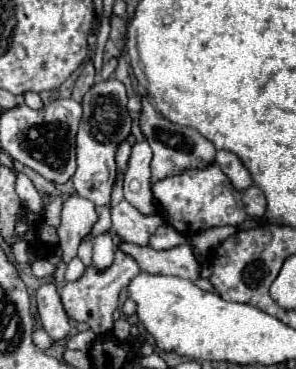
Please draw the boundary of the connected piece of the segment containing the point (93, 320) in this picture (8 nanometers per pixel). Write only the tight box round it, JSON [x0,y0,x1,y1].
[60,250,140,336]

